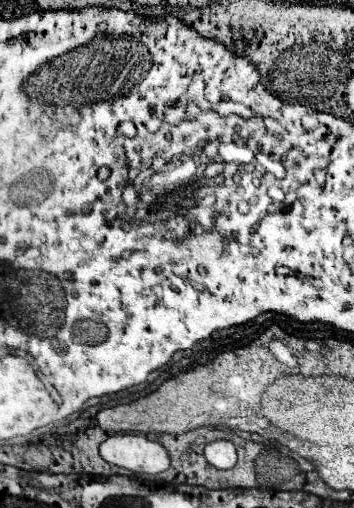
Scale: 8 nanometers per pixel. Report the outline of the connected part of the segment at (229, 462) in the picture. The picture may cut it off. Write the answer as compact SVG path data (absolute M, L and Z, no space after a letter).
M215 440L215 442L207 444L203 456L217 470L227 470L227 468L233 468L237 464L235 446L229 440Z

